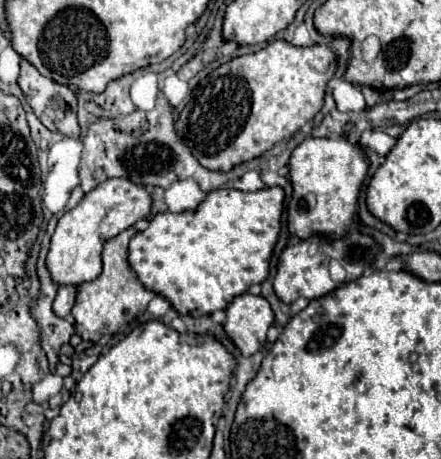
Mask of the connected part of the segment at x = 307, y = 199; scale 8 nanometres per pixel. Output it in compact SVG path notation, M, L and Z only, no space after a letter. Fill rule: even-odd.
M305 138L289 160L289 182L293 194L287 204L287 230L291 236L307 240L313 234L341 238L351 224L361 182L367 174L367 158L359 146L339 138Z

